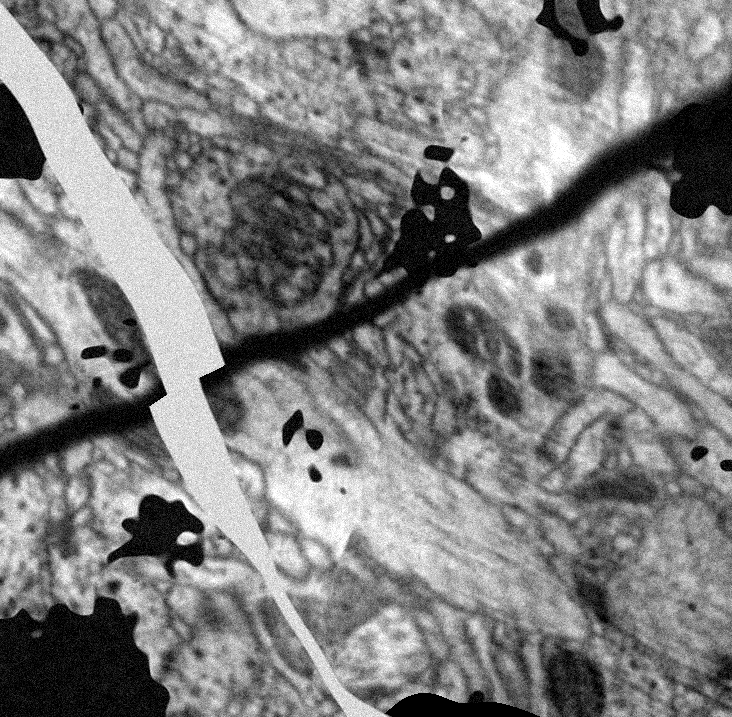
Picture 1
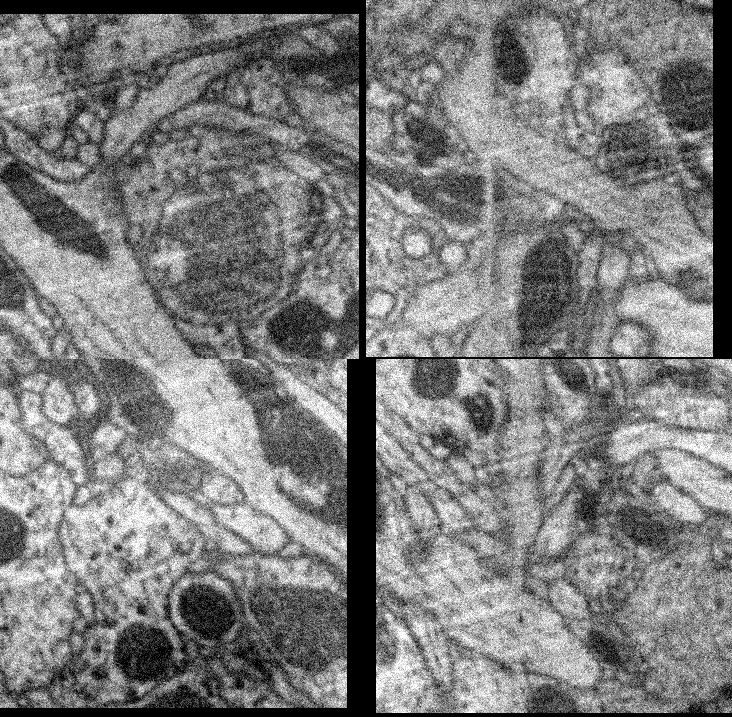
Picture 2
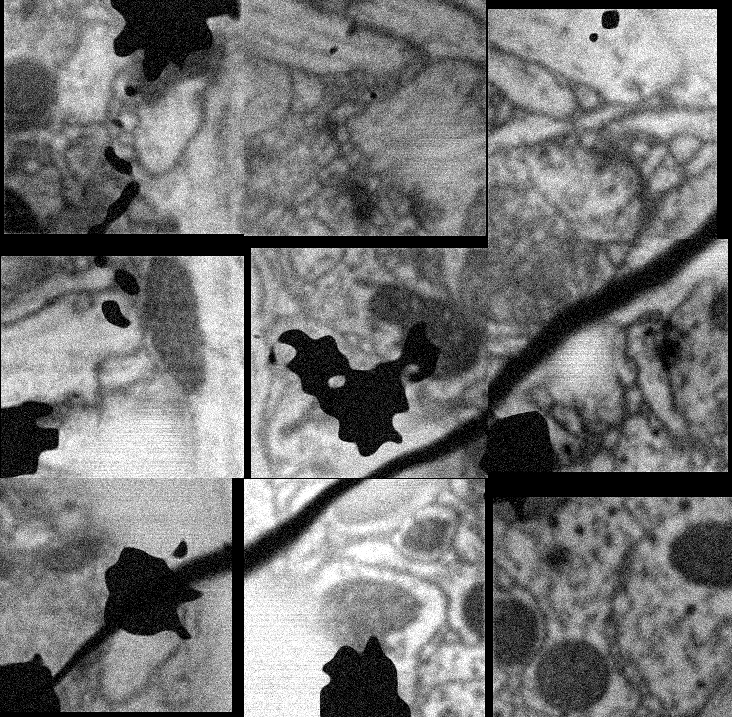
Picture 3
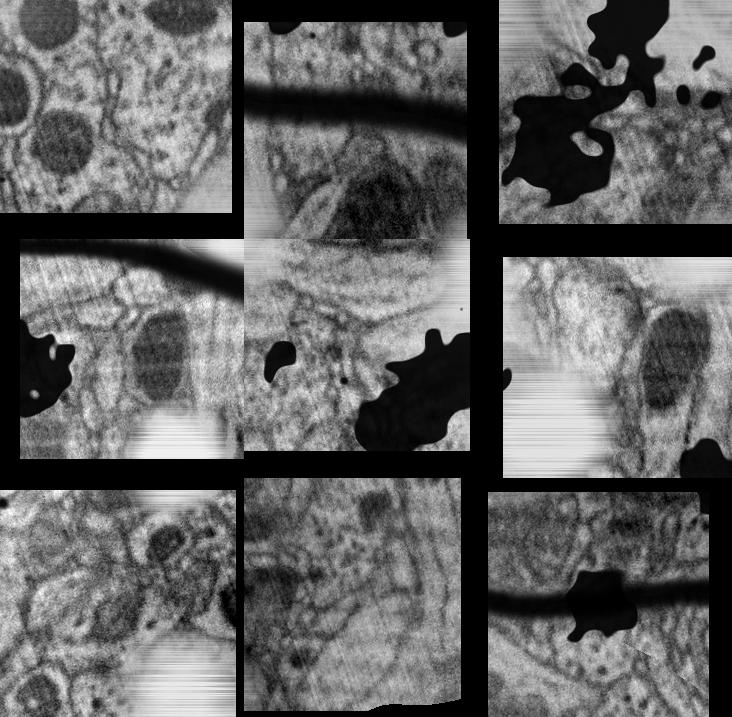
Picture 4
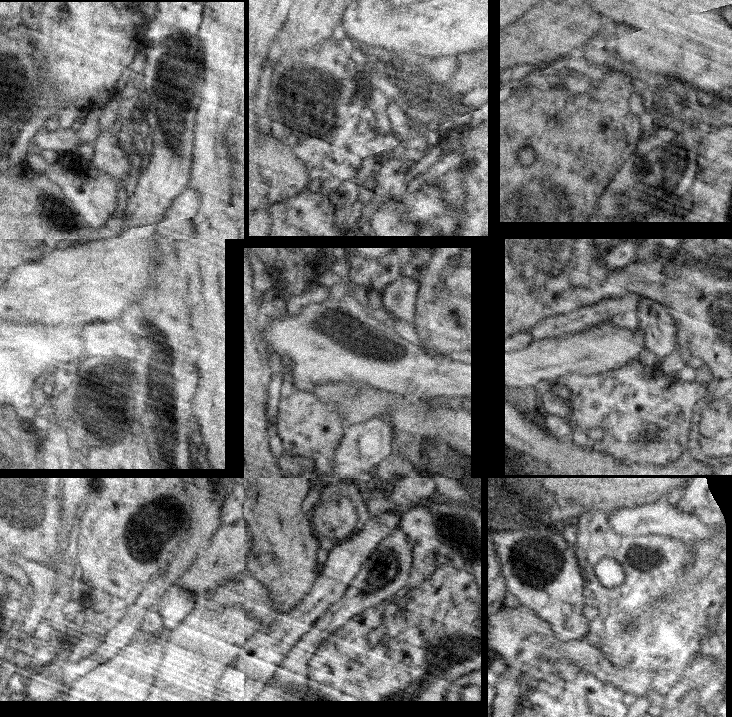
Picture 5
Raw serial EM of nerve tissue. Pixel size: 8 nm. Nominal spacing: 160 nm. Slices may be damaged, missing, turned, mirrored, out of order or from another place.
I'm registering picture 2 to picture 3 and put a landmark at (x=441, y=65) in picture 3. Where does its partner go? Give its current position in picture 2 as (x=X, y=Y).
(x=288, y=71)

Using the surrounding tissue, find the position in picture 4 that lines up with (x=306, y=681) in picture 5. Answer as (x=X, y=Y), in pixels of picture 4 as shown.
(x=68, y=677)

